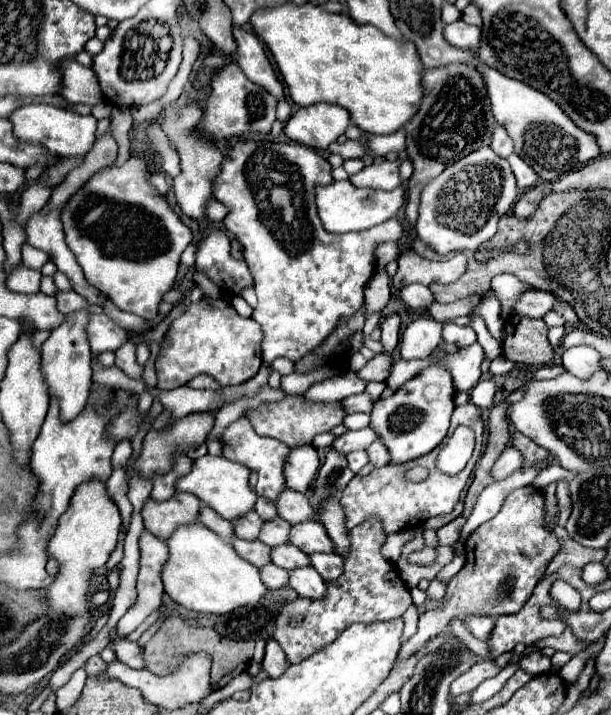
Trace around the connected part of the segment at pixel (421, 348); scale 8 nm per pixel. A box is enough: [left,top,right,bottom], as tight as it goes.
[400,318,442,360]

